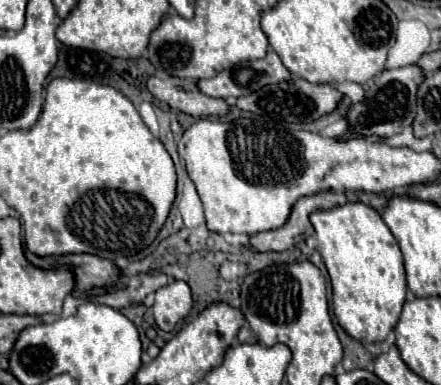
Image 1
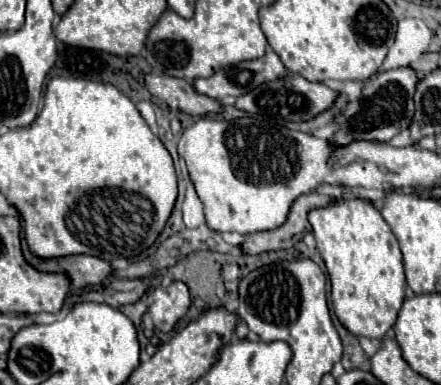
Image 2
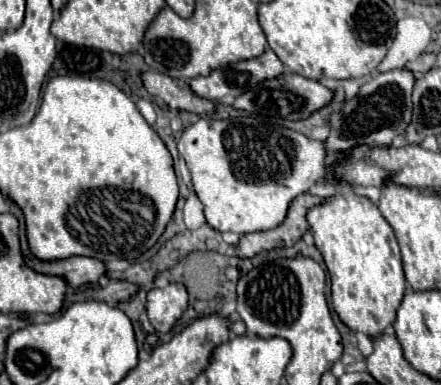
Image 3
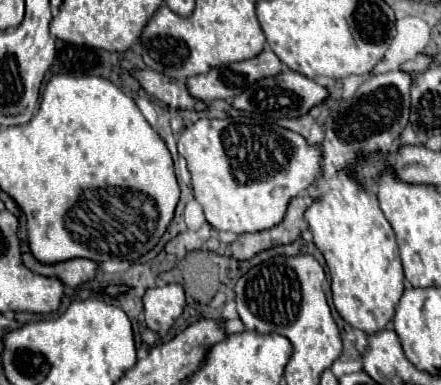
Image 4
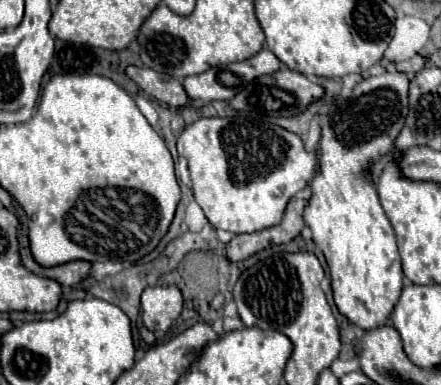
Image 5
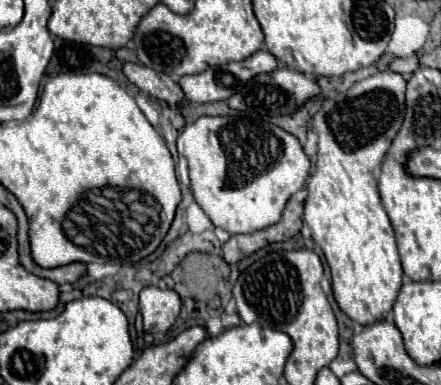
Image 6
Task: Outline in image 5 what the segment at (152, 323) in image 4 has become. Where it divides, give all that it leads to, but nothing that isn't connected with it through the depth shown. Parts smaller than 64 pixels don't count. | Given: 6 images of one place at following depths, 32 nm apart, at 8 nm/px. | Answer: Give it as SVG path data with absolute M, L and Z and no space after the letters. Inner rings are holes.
M154 286L142 294L144 326L152 332L166 332L182 312L182 292L178 286Z

